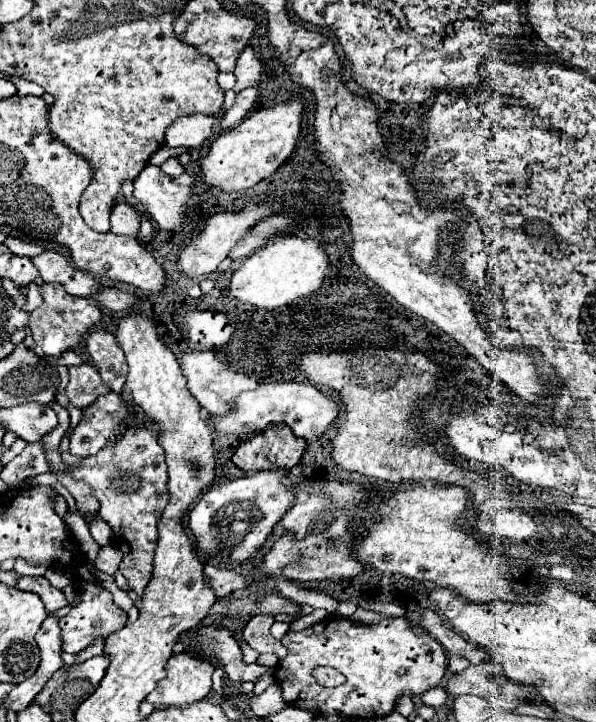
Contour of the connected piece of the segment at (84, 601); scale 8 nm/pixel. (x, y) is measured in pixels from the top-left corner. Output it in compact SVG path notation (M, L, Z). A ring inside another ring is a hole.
M76 578L76 586L78 586L78 596L80 596L79 607L72 608L64 618L58 620L58 624L62 628L62 650L70 652L70 654L78 654L86 646L90 646L94 642L94 638L98 638L98 636L106 638L108 634L124 628L128 622L128 614L112 600L110 592L96 586L92 580L80 582L80 578Z

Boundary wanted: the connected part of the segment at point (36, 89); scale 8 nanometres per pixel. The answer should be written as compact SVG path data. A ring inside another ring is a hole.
M14 77L10 80L17 89L17 94L20 96L36 96L41 97L45 90L34 82L27 82L24 79Z

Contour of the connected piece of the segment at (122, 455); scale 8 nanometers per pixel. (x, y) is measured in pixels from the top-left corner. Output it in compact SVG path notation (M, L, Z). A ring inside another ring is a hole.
M128 428L116 436L112 448L102 448L96 456L86 456L80 468L70 470L76 480L84 480L94 488L94 496L100 502L100 518L110 524L114 534L112 542L122 552L120 572L128 580L128 590L138 596L142 596L152 576L154 548L158 540L156 524L168 504L168 472L158 438L160 430Z

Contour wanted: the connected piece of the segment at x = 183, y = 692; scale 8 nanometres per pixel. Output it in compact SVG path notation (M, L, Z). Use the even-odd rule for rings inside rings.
M190 654L172 656L166 664L166 678L158 682L146 700L154 706L188 706L200 702L212 690L212 672L214 666L210 662Z

